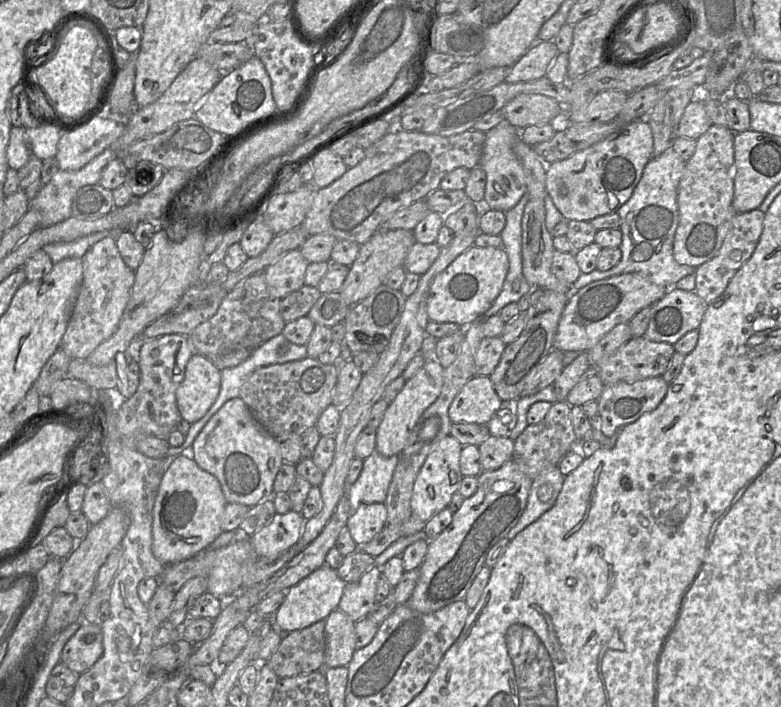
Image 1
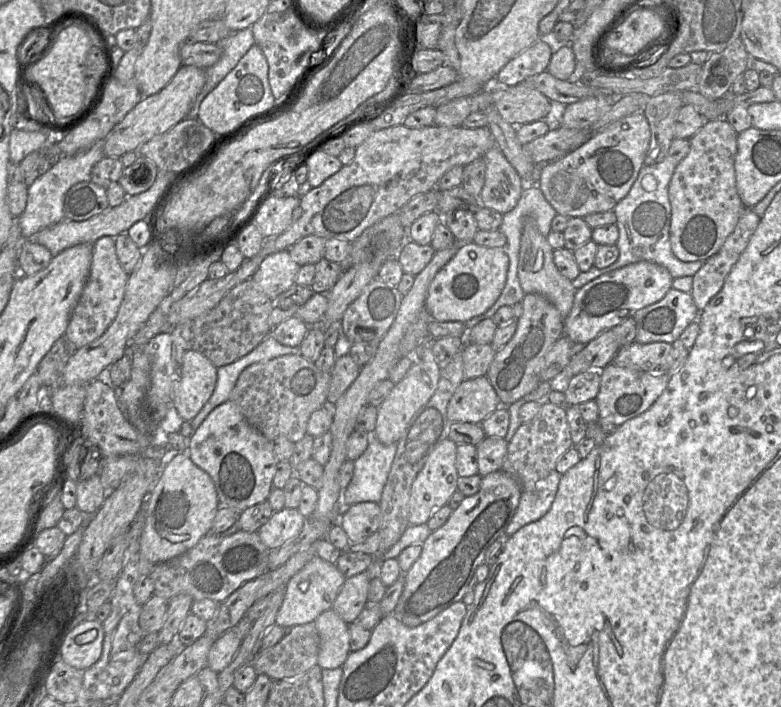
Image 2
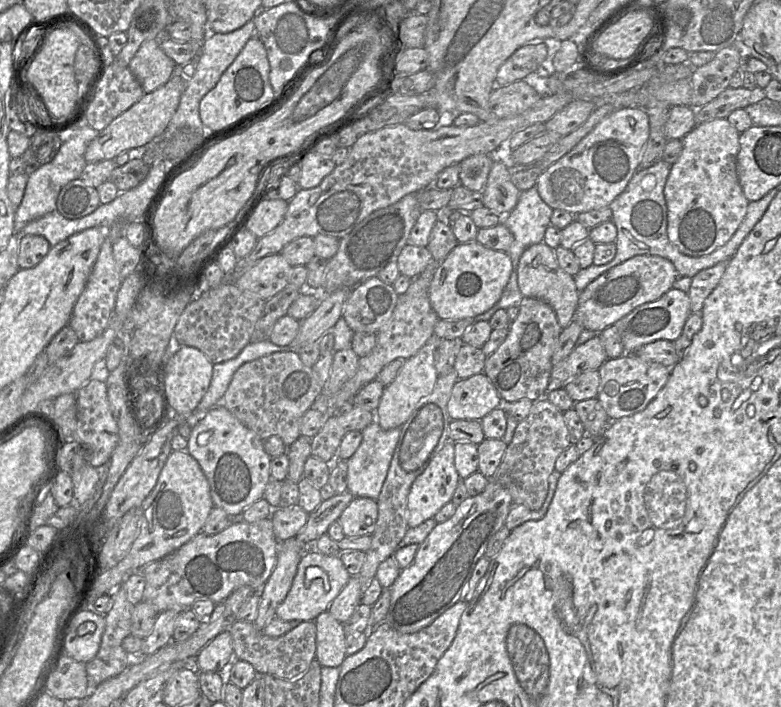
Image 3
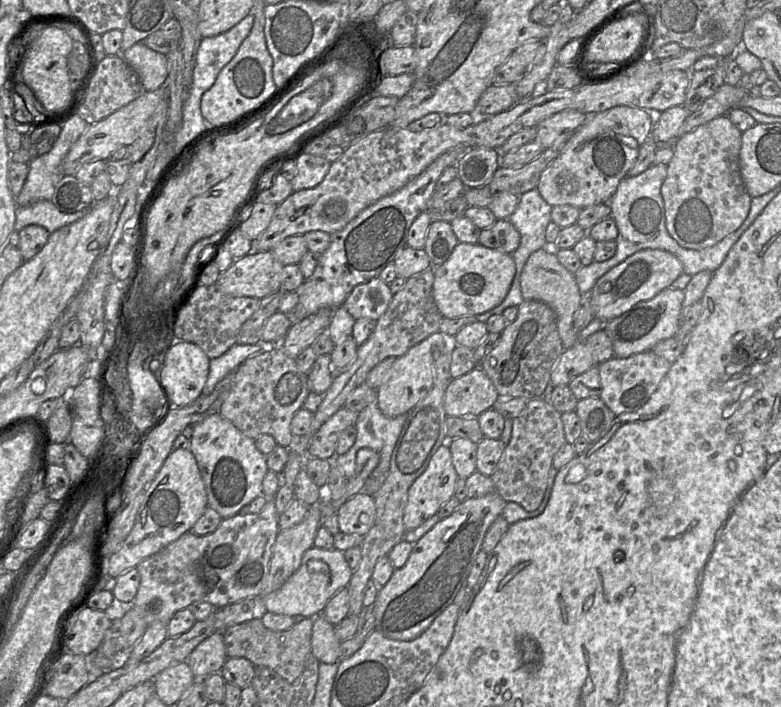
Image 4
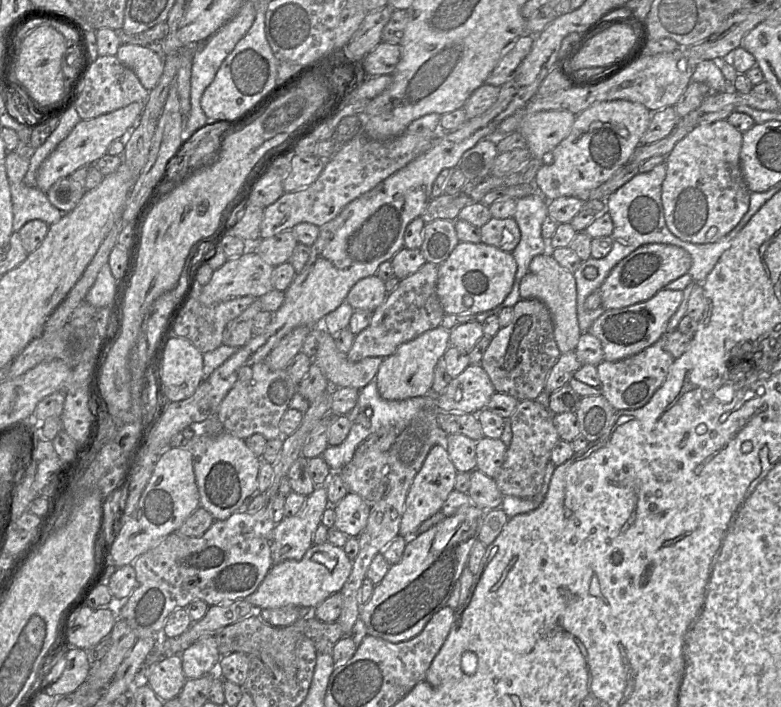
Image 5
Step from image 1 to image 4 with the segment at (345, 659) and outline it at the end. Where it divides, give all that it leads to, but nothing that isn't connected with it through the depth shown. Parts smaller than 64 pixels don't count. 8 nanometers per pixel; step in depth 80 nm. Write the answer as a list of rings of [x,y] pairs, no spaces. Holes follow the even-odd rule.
[[[322,614],[313,618],[311,652],[319,662],[338,663],[340,660],[341,642],[334,631],[334,625]]]

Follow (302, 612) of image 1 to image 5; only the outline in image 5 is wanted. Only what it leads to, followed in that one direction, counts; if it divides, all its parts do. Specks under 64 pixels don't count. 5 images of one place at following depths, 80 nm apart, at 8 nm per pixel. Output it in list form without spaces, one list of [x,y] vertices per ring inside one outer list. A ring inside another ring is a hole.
[[[329,542],[313,544],[301,560],[285,560],[272,565],[256,591],[244,599],[254,607],[262,609],[289,605],[314,609],[342,589],[352,571],[352,564],[343,547],[334,546]]]

